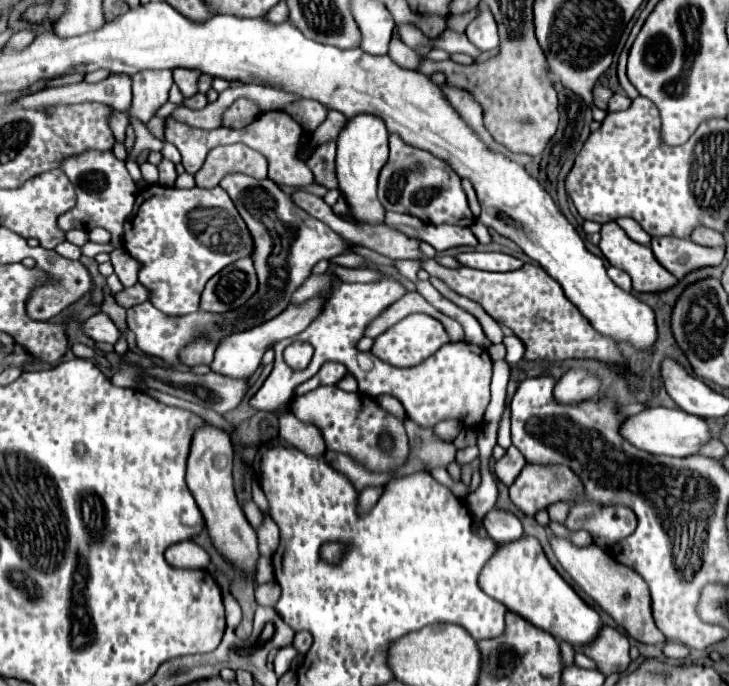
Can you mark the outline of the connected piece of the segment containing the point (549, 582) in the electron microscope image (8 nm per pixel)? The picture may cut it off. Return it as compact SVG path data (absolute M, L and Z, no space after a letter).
M522 537L512 545L500 545L500 553L492 557L488 565L484 565L478 583L486 595L504 603L510 611L518 613L532 625L548 631L554 639L566 641L574 647L594 643L604 627L598 611L586 605L578 593L556 573L538 539L534 537Z

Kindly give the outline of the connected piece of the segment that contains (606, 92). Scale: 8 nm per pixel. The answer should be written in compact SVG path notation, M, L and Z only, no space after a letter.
M602 85L596 87L596 93L594 93L594 103L596 103L596 107L608 111L608 101L610 101L610 97L612 97L612 91L610 91L610 89L606 89L606 87L602 87Z

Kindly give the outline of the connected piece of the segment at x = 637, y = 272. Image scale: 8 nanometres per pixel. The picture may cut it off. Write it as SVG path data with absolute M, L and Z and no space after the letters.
M616 221L604 223L600 235L602 235L602 239L600 239L600 251L602 251L602 255L608 259L610 265L620 267L622 271L626 271L632 277L634 291L664 291L664 289L668 289L668 287L672 287L676 283L676 277L670 271L666 271L656 261L652 249L646 247L646 245L640 245L640 243L632 241Z

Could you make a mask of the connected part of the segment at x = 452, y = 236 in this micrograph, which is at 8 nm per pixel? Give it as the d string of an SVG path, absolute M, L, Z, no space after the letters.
M424 223L420 229L418 227L406 227L406 225L396 225L396 231L404 233L406 237L426 241L430 243L436 251L446 251L450 247L460 247L460 245L478 245L478 239L474 237L470 227L460 227L460 225L432 225Z

